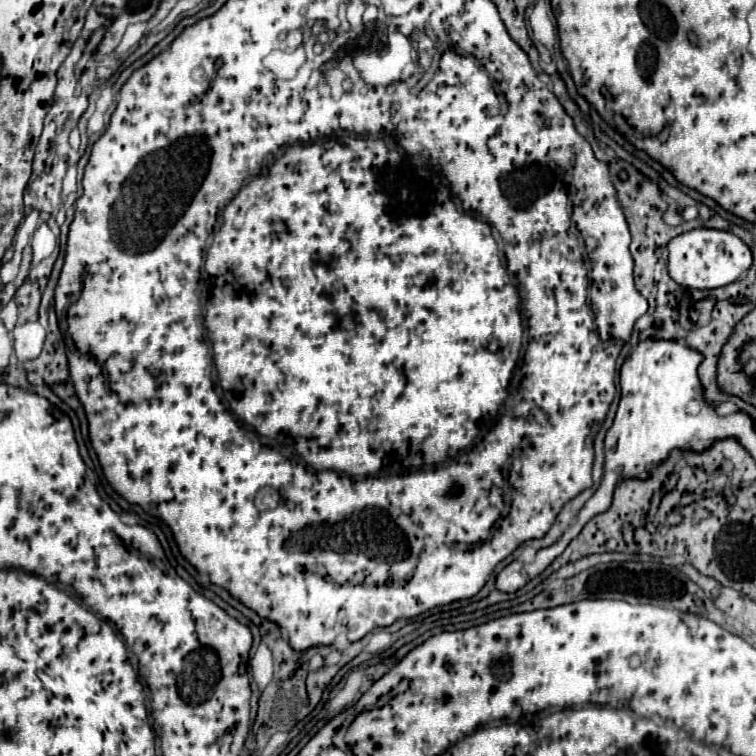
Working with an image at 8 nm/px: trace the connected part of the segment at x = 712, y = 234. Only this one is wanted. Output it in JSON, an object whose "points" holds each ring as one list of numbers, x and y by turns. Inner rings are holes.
{"points":[[706,227,686,231,668,243,668,251,670,251,668,255,670,277,676,283,684,287,694,287,694,289,716,289,716,287,730,284,744,271,748,271,752,265,750,247,738,235,730,231,718,231,718,229,706,229],[722,243,724,243,724,249,722,251,716,249,716,245,722,245]]}

